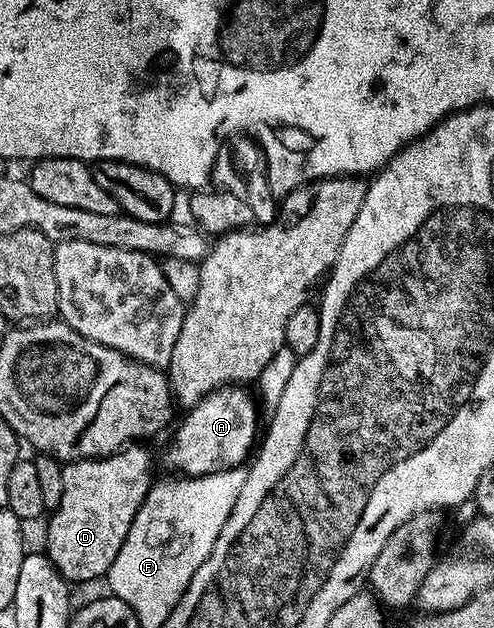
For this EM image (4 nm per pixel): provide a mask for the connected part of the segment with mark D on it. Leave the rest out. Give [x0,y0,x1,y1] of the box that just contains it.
[46,444,154,582]

